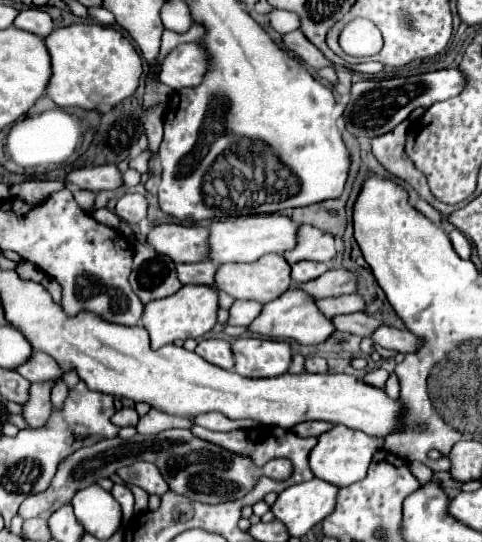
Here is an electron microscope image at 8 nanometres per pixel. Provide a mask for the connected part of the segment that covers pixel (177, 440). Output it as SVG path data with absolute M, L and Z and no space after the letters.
M179 428L163 430L155 436L135 434L131 440L123 440L123 438L101 440L93 444L91 448L81 448L69 458L65 458L55 478L51 480L51 486L45 492L27 496L21 502L19 514L23 518L47 520L55 510L69 504L77 490L91 486L95 480L109 478L117 472L117 468L131 466L139 460L153 462L161 470L161 474L165 476L173 492L185 494L187 498L203 502L203 504L219 504L225 500L237 500L245 496L245 492L249 492L249 488L253 488L255 480L261 476L261 470L253 466L249 458L231 454L223 448L217 448L215 444L207 444L205 440L195 438L189 430L179 430Z

